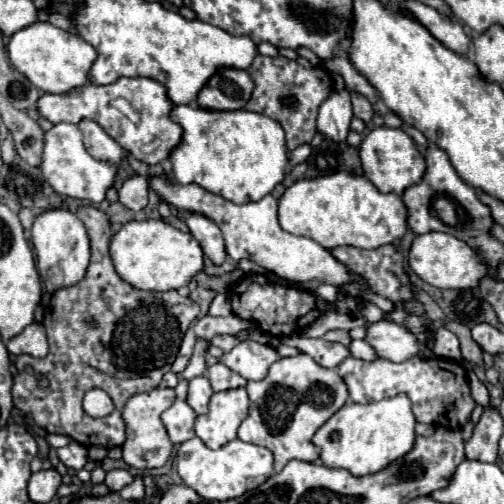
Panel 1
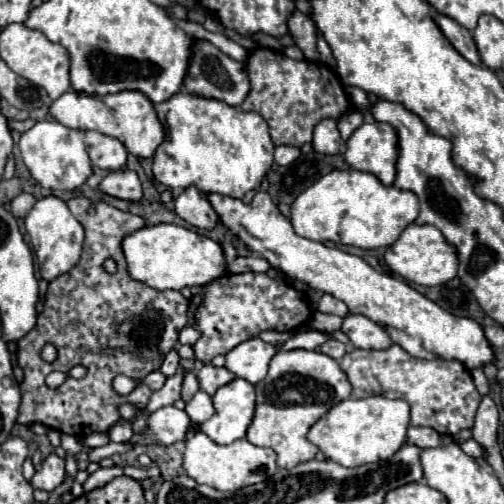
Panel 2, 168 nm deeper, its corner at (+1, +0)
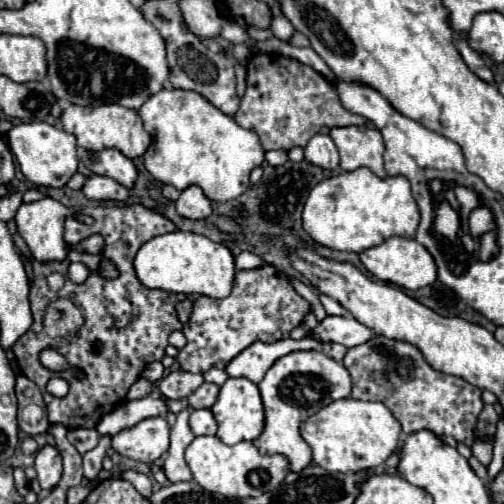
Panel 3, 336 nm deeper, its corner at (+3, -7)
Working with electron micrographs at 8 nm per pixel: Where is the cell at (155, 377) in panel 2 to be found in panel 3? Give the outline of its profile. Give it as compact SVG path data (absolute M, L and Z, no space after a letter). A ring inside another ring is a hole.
M139 377L139 379L129 387L125 399L127 399L127 401L135 401L135 399L143 399L143 397L147 397L149 393L151 393L151 383L149 383L147 379Z

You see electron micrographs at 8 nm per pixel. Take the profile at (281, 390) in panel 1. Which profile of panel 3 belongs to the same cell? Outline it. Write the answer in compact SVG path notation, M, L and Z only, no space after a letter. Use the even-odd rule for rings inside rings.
M295 351L273 363L265 379L259 383L265 405L265 429L255 439L261 455L281 453L289 459L291 471L303 471L311 463L311 447L299 435L299 425L315 415L321 407L351 395L351 377L343 363L329 359L319 351Z

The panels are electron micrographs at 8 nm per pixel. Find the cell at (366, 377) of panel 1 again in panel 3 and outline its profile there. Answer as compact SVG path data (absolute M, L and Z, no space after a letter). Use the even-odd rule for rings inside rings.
M375 335L373 339L369 339L369 343L351 347L343 357L343 365L347 367L353 381L351 397L385 403L391 409L393 417L401 423L403 433L429 429L435 435L451 435L467 447L475 443L475 425L483 409L481 389L469 385L459 377L435 371L433 367L429 367L429 363L425 363L421 351L417 351L417 347L413 347L411 343Z

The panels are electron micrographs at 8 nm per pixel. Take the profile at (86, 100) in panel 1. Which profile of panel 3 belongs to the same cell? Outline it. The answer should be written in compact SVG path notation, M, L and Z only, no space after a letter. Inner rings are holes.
M69 105L61 115L61 125L67 133L75 135L77 145L87 151L99 151L99 149L113 147L121 151L125 157L135 159L135 157L141 157L151 143L151 135L143 129L143 123L137 111L121 107L121 105L101 105L101 107Z

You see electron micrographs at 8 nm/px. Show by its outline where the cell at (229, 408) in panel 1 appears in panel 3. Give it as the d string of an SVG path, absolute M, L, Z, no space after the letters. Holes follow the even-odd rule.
M229 377L221 389L219 389L219 397L215 401L215 405L211 407L217 423L219 423L219 431L217 437L227 443L227 445L235 445L239 441L253 441L261 435L263 427L265 427L265 413L263 413L263 403L261 403L261 395L259 395L259 387L255 383L251 383L245 377Z

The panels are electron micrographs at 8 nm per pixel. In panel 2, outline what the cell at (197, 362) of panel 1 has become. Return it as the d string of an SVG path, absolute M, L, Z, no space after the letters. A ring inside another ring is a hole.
M183 370L183 390L181 390L181 398L185 402L189 402L197 390L199 390L197 374L193 370Z

